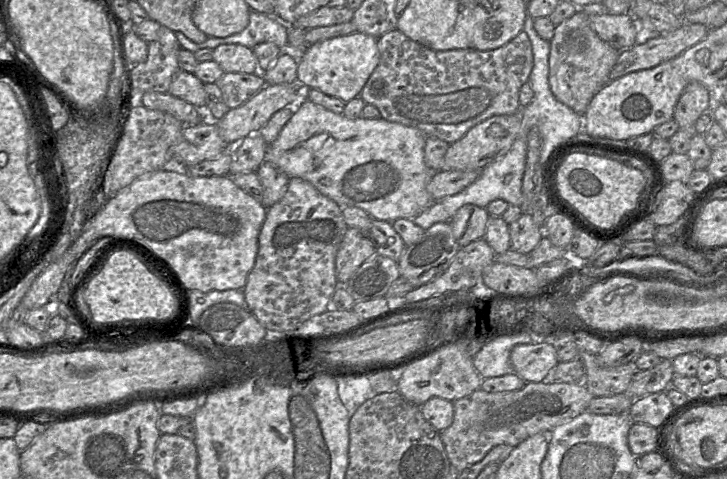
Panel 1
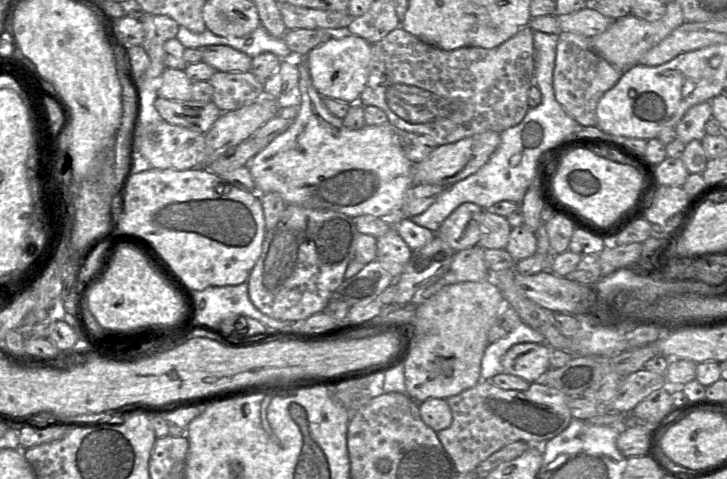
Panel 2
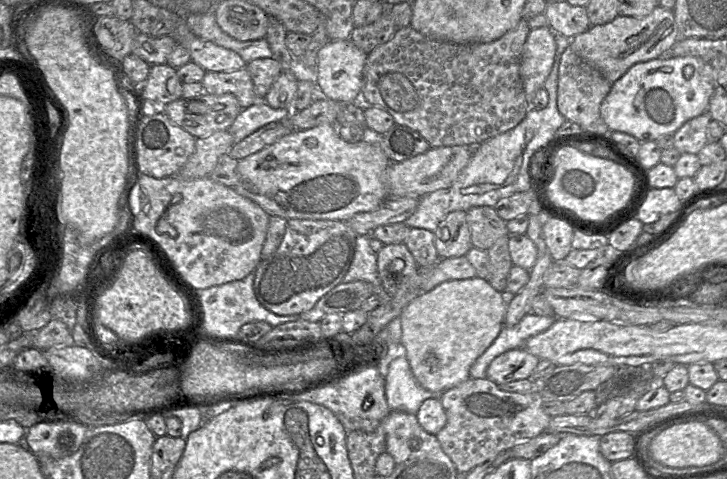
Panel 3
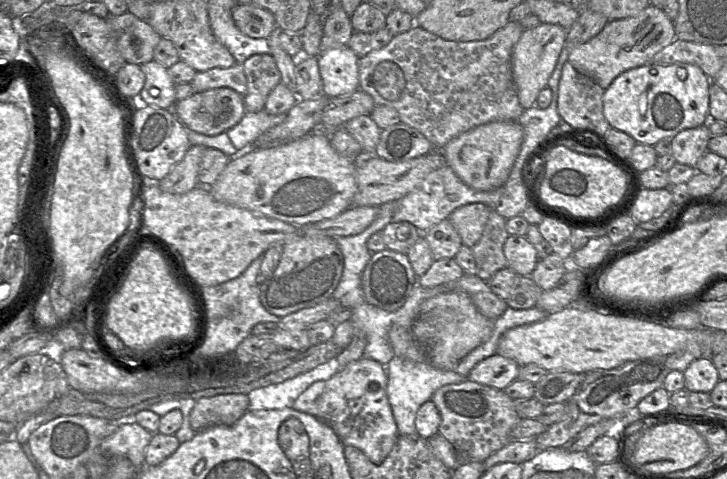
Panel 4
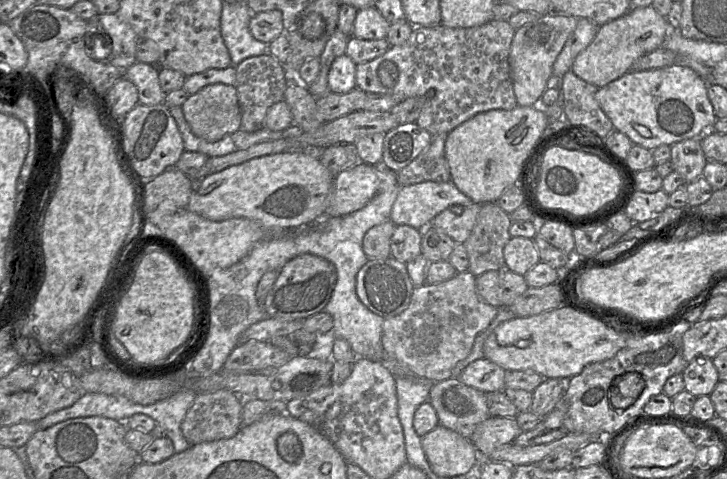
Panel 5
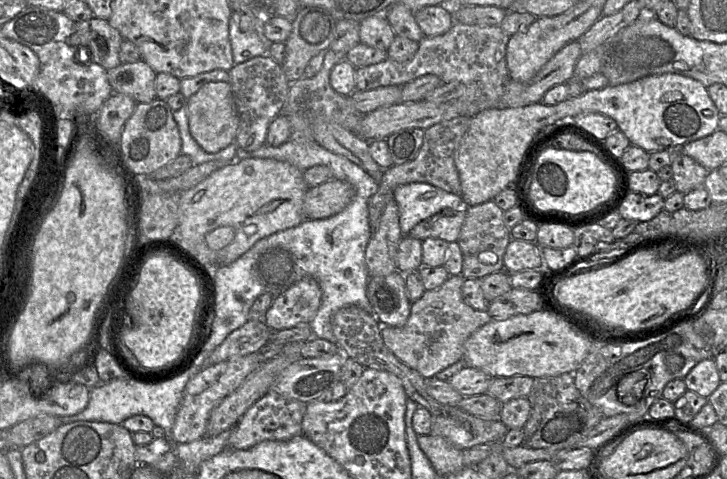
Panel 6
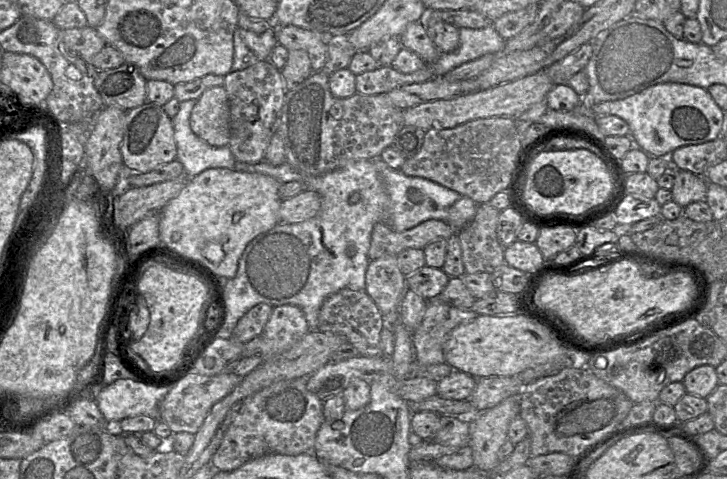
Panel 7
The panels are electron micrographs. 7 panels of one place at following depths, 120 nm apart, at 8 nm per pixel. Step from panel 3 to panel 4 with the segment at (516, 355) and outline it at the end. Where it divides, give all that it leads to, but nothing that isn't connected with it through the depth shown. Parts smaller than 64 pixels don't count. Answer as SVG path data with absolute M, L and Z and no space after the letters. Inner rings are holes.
M496 353L479 362L467 379L504 390L518 378L519 370L520 365L517 362Z

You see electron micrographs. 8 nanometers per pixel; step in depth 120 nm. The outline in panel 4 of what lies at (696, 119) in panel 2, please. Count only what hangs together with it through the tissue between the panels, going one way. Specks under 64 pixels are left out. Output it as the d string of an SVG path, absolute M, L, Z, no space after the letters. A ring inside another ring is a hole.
M704 124L683 130L671 140L671 154L677 163L696 167L701 157L708 151L711 138L709 128Z

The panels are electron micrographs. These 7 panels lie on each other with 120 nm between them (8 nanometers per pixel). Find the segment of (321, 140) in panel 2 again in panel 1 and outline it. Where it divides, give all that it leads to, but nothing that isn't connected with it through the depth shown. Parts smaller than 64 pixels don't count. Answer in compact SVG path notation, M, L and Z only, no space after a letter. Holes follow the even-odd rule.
M306 99L300 108L291 116L288 122L280 131L278 137L269 144L267 149L266 160L272 162L276 167L287 174L289 178L299 177L310 182L321 194L332 199L341 207L355 206L366 211L373 219L384 220L393 222L399 218L413 219L418 214L429 208L435 200L427 191L427 185L431 180L433 172L425 163L424 147L427 136L421 130L403 125L398 122L388 121L379 118L363 118L349 119L343 114L335 113L326 109L322 105L315 104L312 101Z

